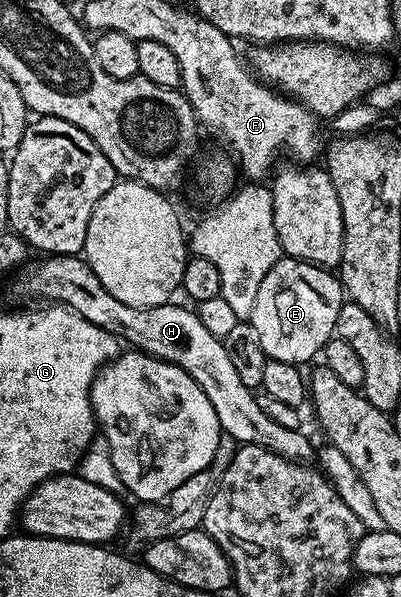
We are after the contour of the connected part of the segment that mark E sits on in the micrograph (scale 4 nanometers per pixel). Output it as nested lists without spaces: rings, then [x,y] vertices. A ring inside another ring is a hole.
[[[282,257],[271,266],[270,272],[260,282],[259,293],[256,294],[254,311],[248,318],[255,333],[259,333],[259,345],[263,345],[266,359],[287,361],[298,365],[312,364],[313,358],[320,356],[328,339],[334,338],[337,329],[339,309],[347,301],[341,280],[332,270],[319,267],[316,263],[308,263],[302,259]]]

